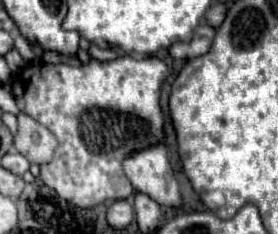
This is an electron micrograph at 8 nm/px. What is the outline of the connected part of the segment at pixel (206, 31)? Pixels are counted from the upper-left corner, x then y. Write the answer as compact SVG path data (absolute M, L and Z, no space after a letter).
M199 26L191 42L177 42L169 48L169 54L173 58L197 58L201 54L207 54L215 38L215 28L211 26Z

